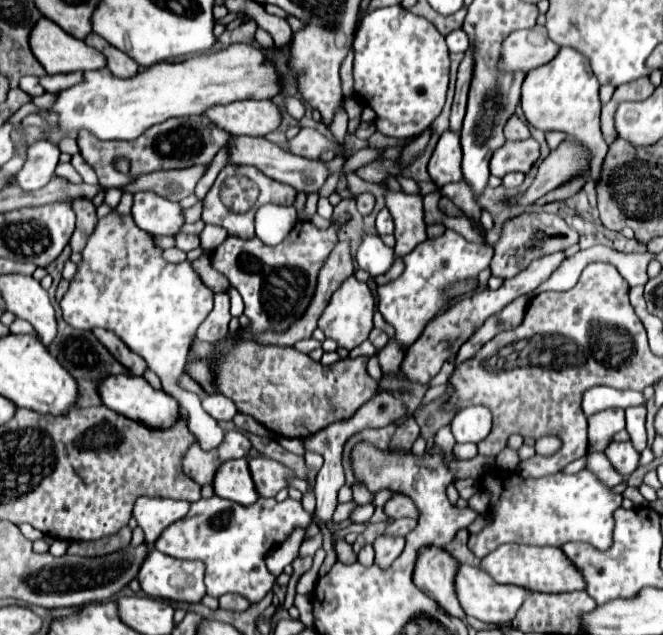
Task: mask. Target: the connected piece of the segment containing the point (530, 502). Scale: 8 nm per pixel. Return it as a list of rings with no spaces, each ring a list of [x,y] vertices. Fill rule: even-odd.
[[[587,470],[577,474],[557,472],[533,480],[519,478],[519,474],[499,476],[489,472],[483,478],[483,486],[491,492],[491,520],[479,534],[471,534],[468,540],[469,550],[479,558],[507,542],[555,548],[561,548],[565,542],[587,542],[597,550],[611,548],[615,526],[613,512],[621,506],[623,498]]]

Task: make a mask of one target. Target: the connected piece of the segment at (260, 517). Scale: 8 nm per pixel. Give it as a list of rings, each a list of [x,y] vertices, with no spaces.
[[[211,496],[211,498],[201,498],[197,502],[191,504],[191,510],[185,518],[173,522],[171,526],[167,526],[163,530],[163,534],[159,536],[159,540],[155,542],[155,548],[167,556],[173,558],[181,558],[181,560],[203,560],[207,570],[205,570],[205,586],[207,586],[207,594],[213,598],[219,598],[227,592],[239,594],[243,598],[247,598],[251,604],[263,600],[263,596],[273,588],[275,584],[275,576],[267,570],[265,566],[265,556],[269,554],[269,550],[273,550],[277,544],[281,544],[283,540],[289,538],[289,534],[293,532],[295,526],[307,528],[307,524],[311,522],[311,514],[301,506],[301,502],[297,500],[283,500],[277,502],[275,498],[259,498],[259,502],[255,502],[255,506],[239,506],[231,500],[223,500],[219,496]]]

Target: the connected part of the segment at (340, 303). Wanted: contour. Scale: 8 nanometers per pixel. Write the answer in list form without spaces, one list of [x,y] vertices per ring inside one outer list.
[[[355,276],[347,278],[339,290],[333,292],[327,308],[323,310],[317,326],[323,330],[323,334],[331,340],[335,340],[341,348],[355,348],[361,342],[367,340],[371,328],[373,328],[373,312],[375,312],[375,298],[373,292],[369,290],[369,286],[365,282],[359,282]]]

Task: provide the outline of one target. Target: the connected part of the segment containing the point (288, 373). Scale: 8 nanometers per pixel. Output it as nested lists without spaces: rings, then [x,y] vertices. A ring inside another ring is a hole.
[[[223,338],[215,344],[197,342],[195,358],[207,358],[215,370],[215,384],[223,396],[231,398],[237,406],[237,412],[255,418],[259,424],[269,428],[273,434],[281,434],[287,438],[305,438],[327,428],[331,422],[351,418],[367,400],[373,398],[377,390],[377,382],[367,372],[369,356],[345,358],[335,364],[323,366],[311,360],[307,354],[297,352],[295,348],[279,348],[279,346],[261,346],[257,342]]]

